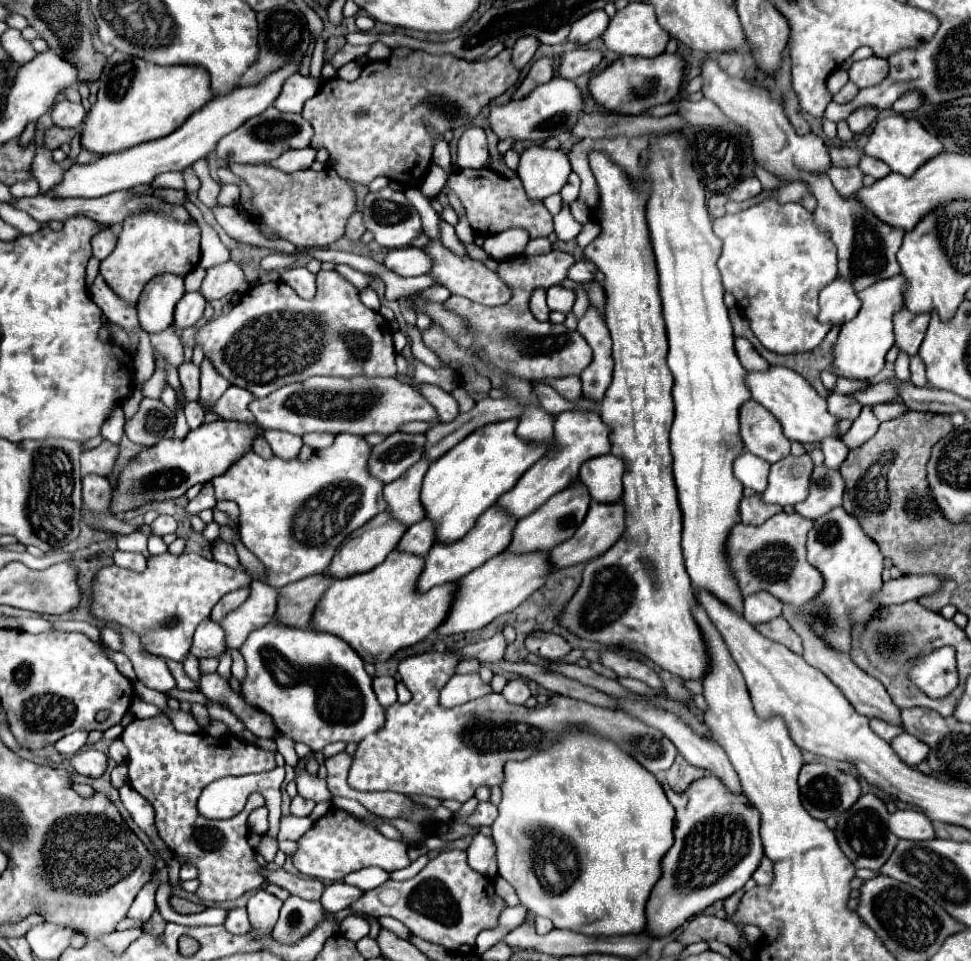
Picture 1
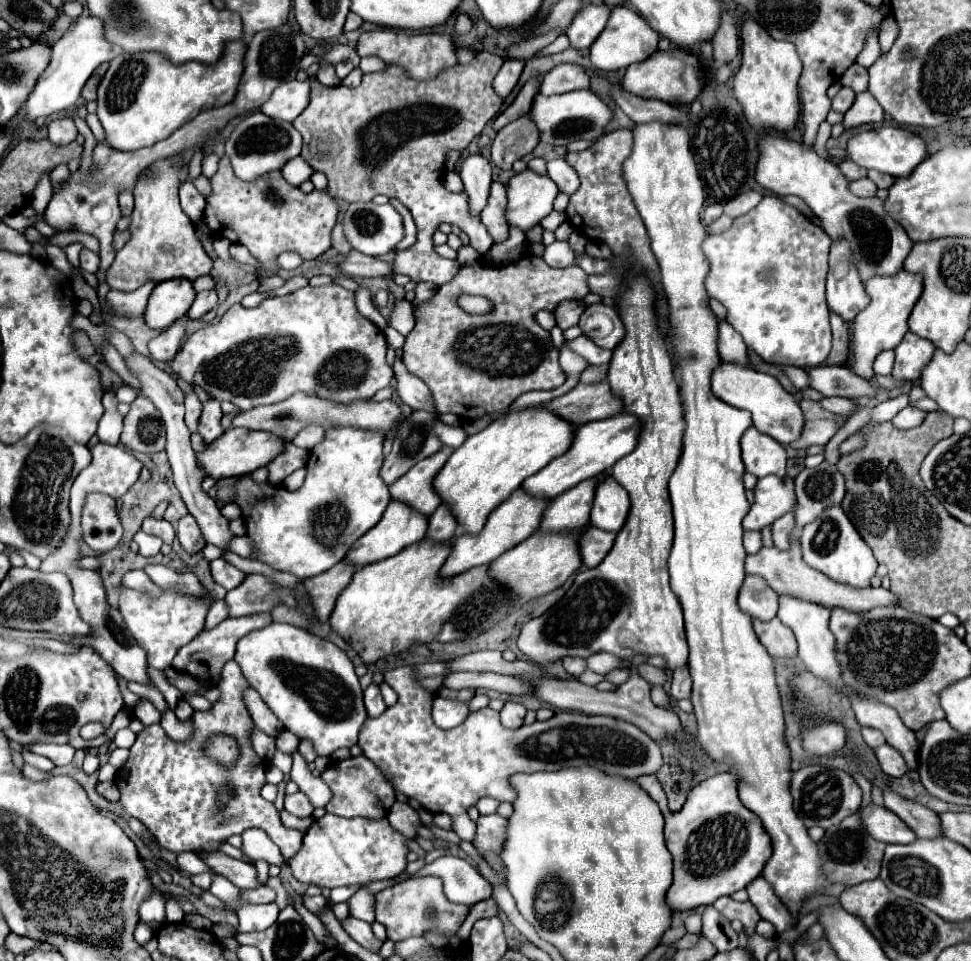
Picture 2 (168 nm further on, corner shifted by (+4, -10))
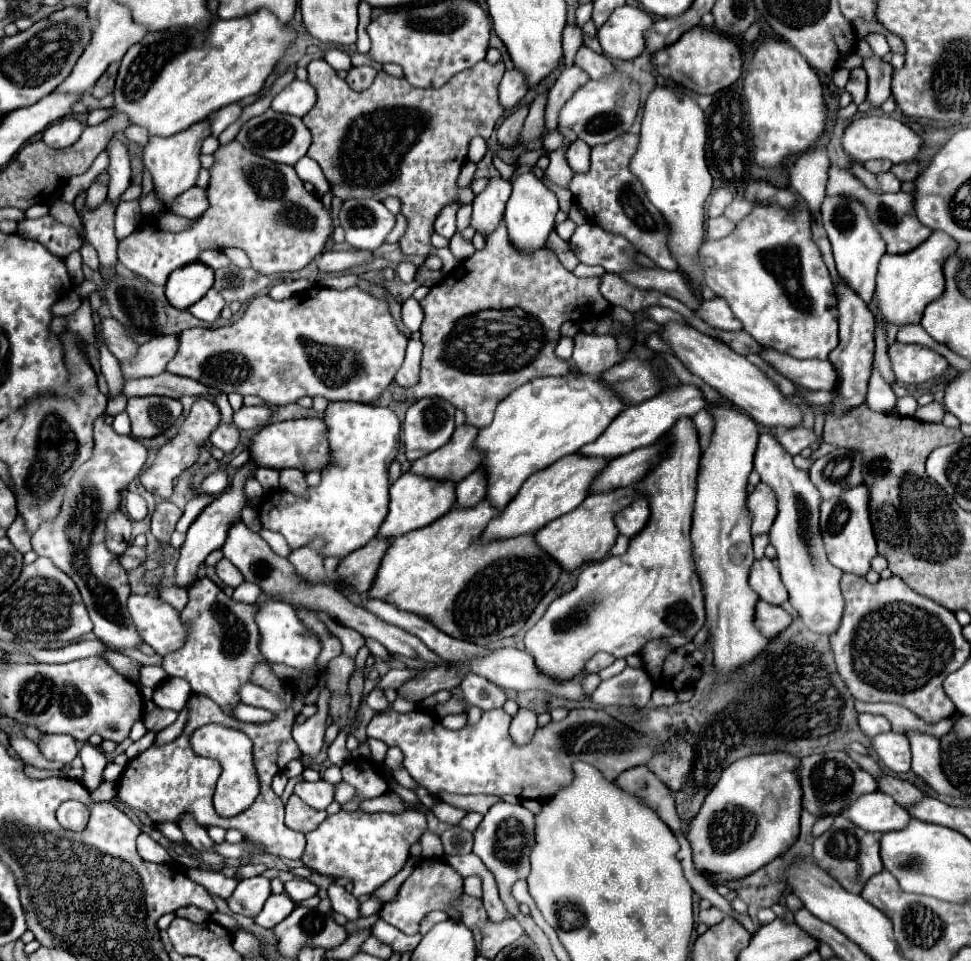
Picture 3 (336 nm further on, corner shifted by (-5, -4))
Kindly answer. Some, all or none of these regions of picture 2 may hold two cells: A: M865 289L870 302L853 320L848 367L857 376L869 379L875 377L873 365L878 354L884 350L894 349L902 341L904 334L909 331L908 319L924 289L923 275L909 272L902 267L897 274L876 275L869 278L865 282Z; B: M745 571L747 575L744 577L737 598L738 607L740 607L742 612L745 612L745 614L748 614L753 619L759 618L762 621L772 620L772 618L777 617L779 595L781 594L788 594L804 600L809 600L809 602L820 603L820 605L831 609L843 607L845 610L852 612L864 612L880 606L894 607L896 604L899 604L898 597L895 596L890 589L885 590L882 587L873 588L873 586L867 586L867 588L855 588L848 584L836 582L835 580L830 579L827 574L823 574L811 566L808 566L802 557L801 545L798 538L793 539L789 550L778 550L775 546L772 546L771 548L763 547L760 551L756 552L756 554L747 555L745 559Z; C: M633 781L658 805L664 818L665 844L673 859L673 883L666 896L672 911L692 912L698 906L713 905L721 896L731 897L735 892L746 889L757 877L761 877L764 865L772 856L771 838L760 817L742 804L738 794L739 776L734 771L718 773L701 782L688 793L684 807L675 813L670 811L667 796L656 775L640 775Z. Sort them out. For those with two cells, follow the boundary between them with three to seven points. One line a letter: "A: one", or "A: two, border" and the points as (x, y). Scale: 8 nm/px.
A: one
B: two, border (747, 574), (754, 573), (759, 575), (778, 595)
C: one

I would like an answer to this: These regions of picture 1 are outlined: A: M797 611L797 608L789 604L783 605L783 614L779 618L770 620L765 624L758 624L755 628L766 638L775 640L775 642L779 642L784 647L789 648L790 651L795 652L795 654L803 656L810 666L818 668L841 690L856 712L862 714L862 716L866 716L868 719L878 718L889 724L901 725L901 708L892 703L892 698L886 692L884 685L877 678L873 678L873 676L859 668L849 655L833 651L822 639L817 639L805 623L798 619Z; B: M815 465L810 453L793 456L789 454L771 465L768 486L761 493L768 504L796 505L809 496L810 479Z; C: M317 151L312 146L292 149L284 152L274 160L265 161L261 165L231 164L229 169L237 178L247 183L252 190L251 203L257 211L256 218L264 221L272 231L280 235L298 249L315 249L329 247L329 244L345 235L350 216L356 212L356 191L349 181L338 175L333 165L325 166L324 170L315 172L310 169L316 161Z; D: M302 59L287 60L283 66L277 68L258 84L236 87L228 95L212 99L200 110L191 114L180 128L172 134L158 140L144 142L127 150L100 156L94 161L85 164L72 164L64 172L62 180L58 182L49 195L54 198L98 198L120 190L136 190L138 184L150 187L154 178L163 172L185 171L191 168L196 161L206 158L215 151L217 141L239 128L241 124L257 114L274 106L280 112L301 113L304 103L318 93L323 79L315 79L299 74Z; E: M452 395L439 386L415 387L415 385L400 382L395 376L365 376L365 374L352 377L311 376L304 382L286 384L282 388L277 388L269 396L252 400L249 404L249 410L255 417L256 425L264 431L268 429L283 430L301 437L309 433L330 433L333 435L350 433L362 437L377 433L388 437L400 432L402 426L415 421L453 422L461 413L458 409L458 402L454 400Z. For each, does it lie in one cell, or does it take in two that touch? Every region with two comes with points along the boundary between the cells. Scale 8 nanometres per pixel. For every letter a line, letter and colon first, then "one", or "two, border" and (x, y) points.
A: two, border (781, 614), (802, 641), (803, 649), (801, 655)
B: one
C: two, border (262, 164), (270, 165), (287, 173), (306, 168), (309, 169)
D: two, border (298, 74), (291, 75), (283, 83), (278, 95), (273, 100), (273, 105)
E: two, border (417, 387), (416, 389), (435, 409), (438, 420)

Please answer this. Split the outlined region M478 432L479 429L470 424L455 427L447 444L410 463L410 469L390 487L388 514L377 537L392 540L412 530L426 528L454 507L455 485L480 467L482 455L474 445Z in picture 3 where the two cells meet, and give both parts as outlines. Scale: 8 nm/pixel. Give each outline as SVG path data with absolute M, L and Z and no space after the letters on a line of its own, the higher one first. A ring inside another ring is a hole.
M470 424L455 427L447 444L414 460L408 471L438 482L457 485L480 467L482 455L474 445L478 432L479 429Z
M405 471L390 487L388 514L379 527L377 537L392 540L412 530L426 528L454 507L455 497L455 484L438 482Z

